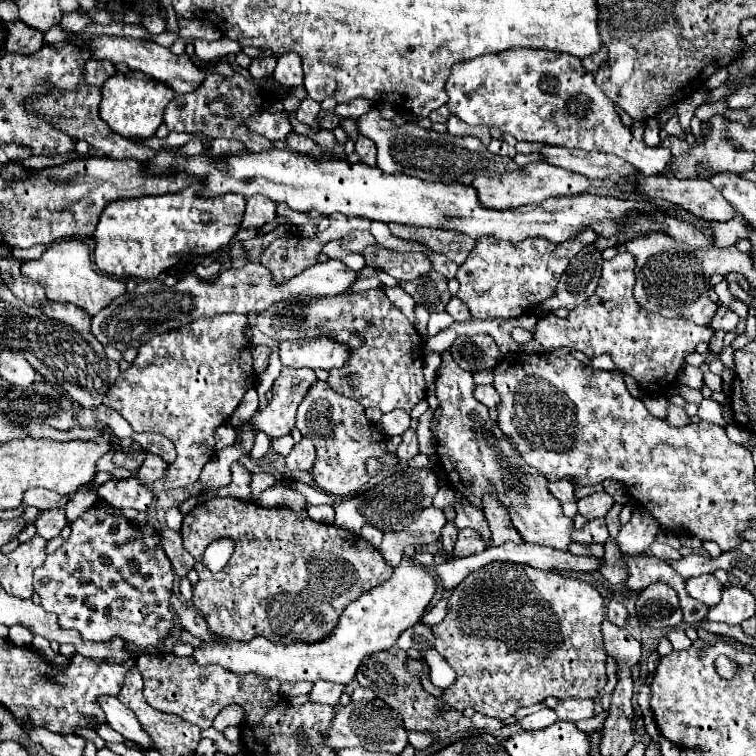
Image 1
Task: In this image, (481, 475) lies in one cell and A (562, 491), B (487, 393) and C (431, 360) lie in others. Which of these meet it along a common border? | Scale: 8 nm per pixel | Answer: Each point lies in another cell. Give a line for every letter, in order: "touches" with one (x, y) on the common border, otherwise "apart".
A: touches (551, 493)
B: touches (477, 399)
C: touches (440, 366)

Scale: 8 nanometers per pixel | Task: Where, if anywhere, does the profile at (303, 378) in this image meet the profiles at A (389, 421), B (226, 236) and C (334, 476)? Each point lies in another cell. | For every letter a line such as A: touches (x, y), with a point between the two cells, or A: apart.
A: apart
B: apart
C: touches (300, 401)

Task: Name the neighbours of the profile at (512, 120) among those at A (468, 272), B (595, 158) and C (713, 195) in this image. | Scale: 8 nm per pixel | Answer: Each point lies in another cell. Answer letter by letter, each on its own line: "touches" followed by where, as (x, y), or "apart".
A: apart
B: touches (598, 151)
C: touches (652, 175)

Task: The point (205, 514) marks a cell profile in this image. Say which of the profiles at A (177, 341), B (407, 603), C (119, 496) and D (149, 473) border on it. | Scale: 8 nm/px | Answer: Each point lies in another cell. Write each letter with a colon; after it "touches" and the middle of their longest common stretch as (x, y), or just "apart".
A: apart
B: touches (306, 641)
C: apart
D: apart

